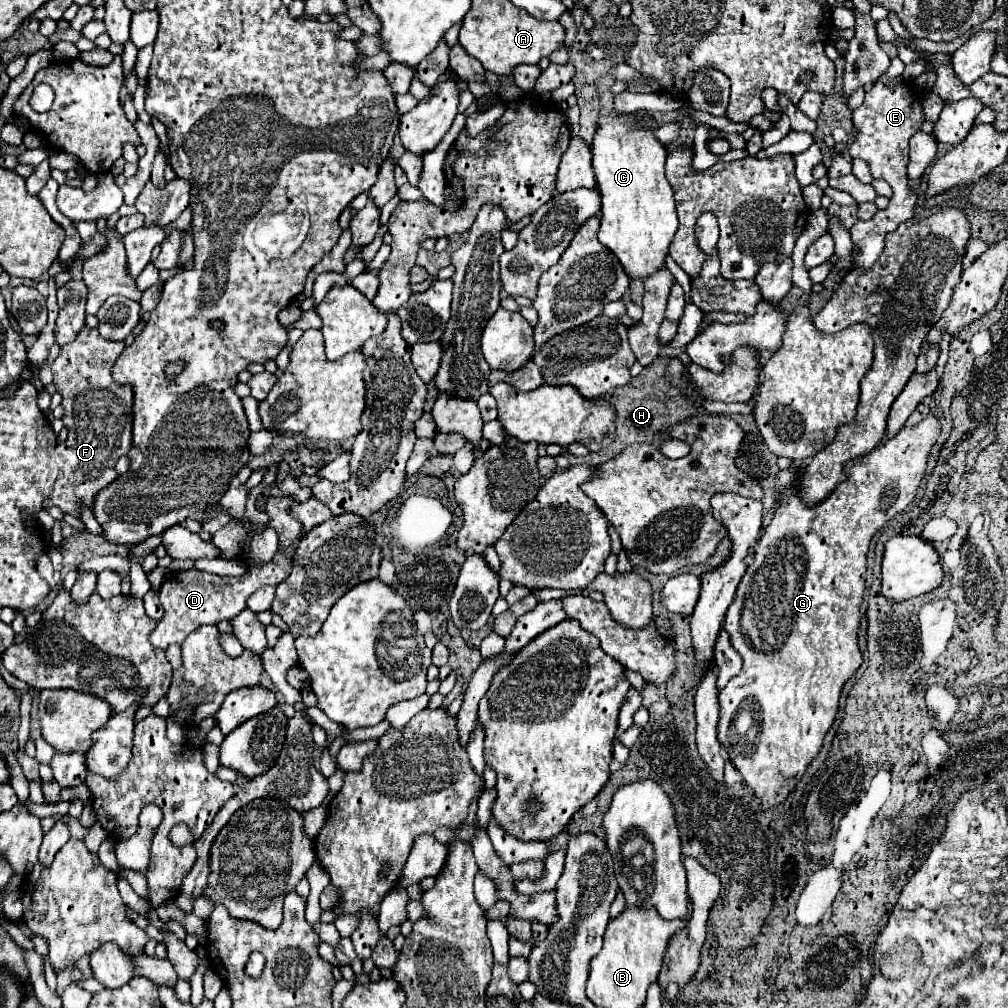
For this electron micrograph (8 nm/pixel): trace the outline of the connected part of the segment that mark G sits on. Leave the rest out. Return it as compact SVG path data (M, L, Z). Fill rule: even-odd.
M920 404L894 438L884 438L874 450L854 462L848 462L846 480L816 506L806 506L802 502L798 494L802 470L794 462L776 476L776 492L780 496L778 506L758 540L754 562L742 576L736 598L724 620L724 630L730 634L732 646L740 652L744 664L740 674L736 674L726 688L718 692L718 740L740 770L746 786L750 786L762 800L764 810L784 802L802 778L806 766L816 758L822 740L836 718L840 690L862 664L856 638L862 596L866 590L868 544L884 522L902 512L914 500L926 472L930 450L938 436L938 418L926 404Z

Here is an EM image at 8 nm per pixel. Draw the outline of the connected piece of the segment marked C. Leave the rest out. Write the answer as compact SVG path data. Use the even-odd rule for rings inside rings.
M606 112L598 118L594 140L590 146L592 152L592 168L596 174L598 190L602 194L602 224L598 230L598 240L610 248L618 260L622 262L626 274L630 278L646 278L664 266L664 256L672 242L672 236L678 228L674 190L670 182L666 182L666 146L654 136L658 130L658 122L654 116L646 114L624 114L624 112Z

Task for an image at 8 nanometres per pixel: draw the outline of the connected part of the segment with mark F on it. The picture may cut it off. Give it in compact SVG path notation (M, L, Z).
M84 328L74 342L62 346L52 364L54 386L62 394L62 422L68 428L66 442L56 446L60 474L52 504L74 518L80 518L82 506L92 508L94 494L118 478L116 460L132 446L132 388L120 386L112 378L112 366L124 348L124 342L110 342L98 336L96 328Z

